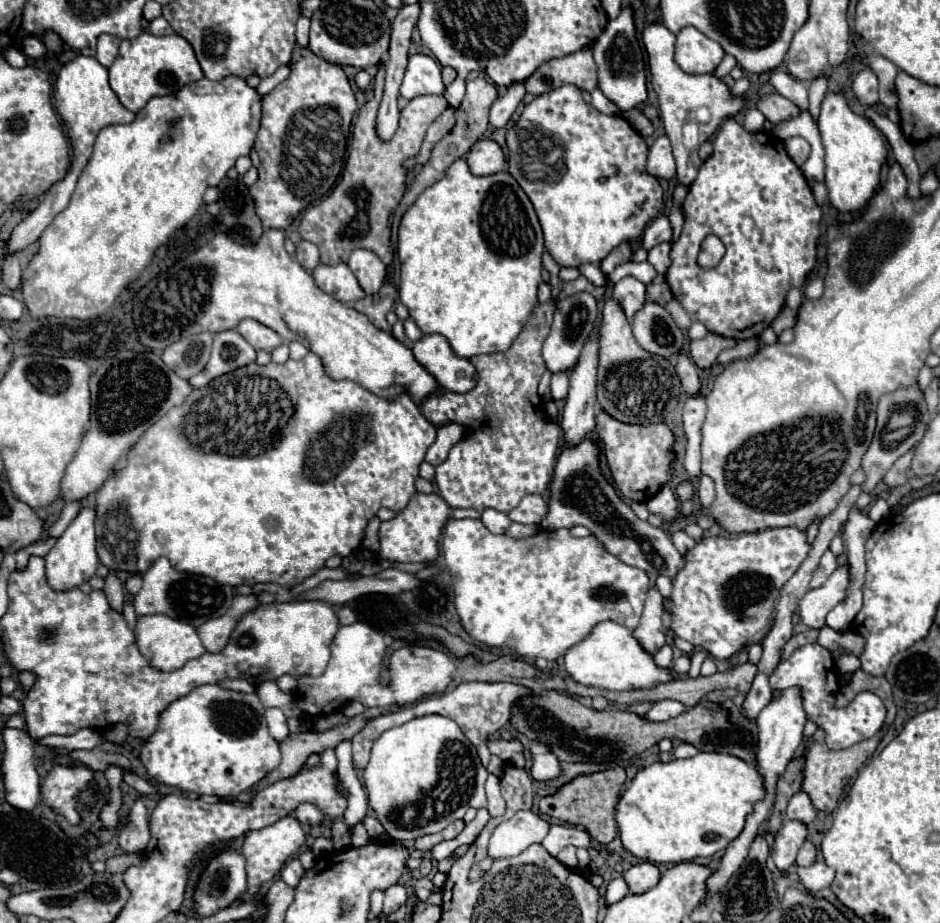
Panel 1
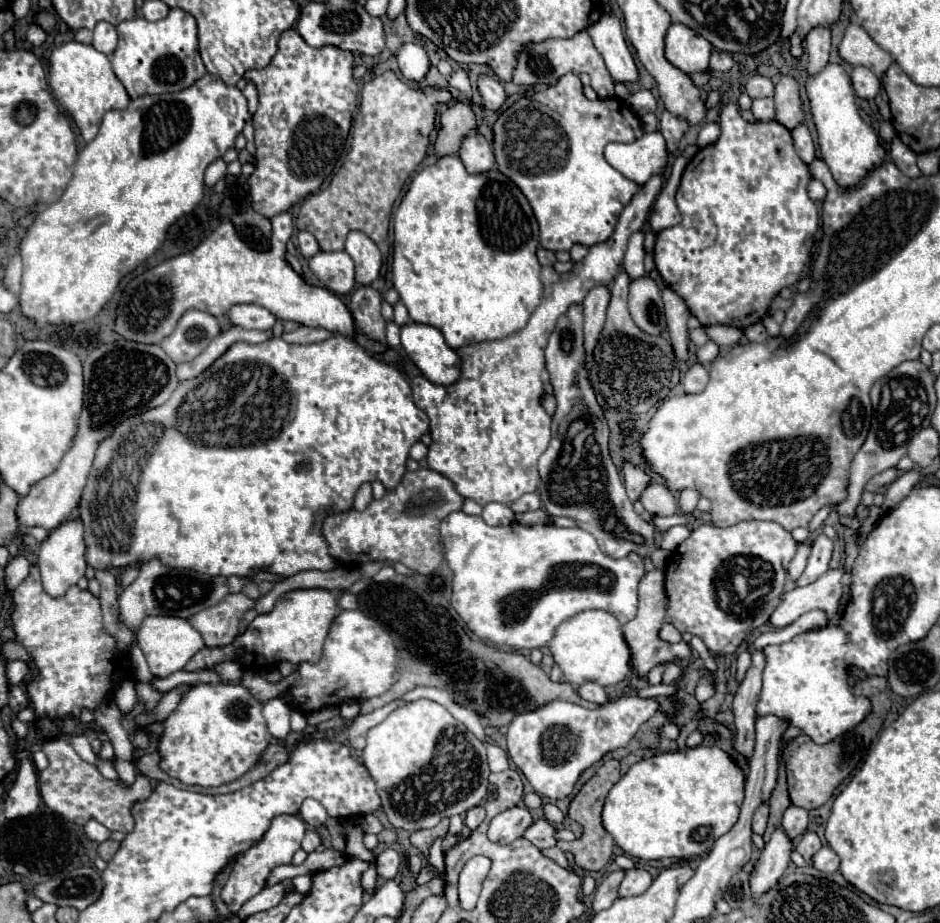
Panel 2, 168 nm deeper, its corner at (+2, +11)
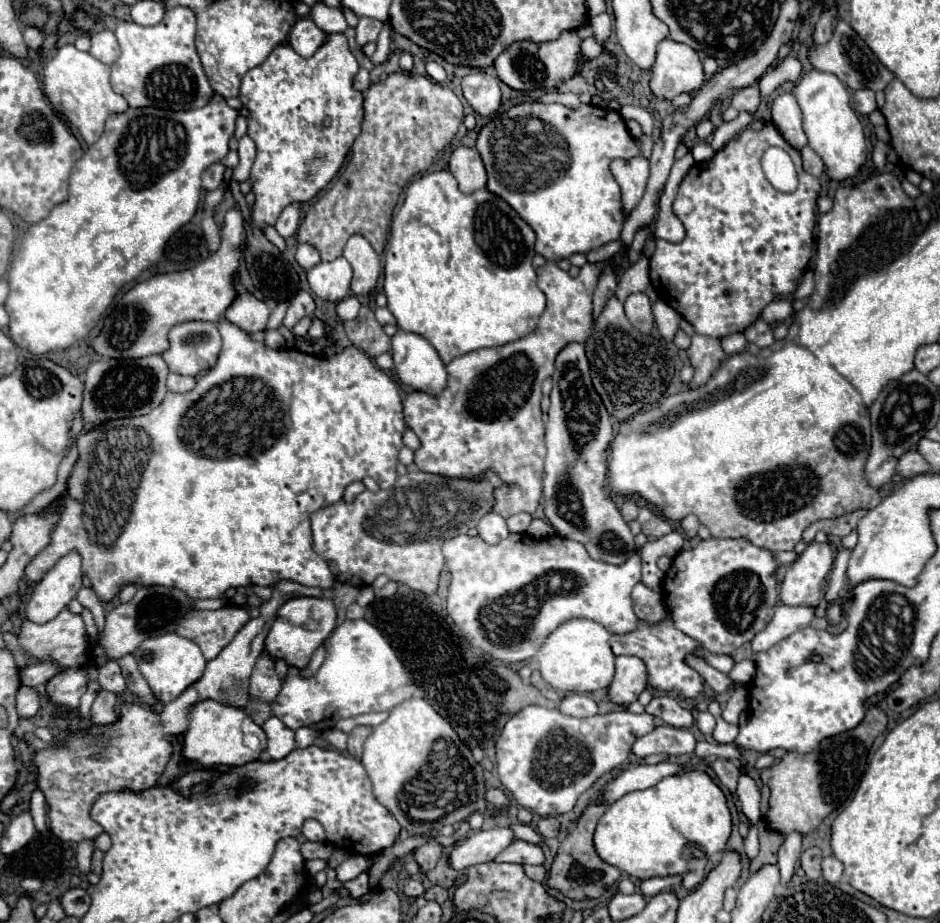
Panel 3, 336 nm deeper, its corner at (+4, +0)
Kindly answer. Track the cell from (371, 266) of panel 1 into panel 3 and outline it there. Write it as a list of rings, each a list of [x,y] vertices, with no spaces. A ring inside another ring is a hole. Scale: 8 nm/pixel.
[[[354,234],[348,238],[344,246],[344,258],[350,262],[354,270],[352,278],[352,292],[354,294],[368,294],[382,272],[382,262],[380,256],[374,252],[374,248],[368,244],[366,238]]]

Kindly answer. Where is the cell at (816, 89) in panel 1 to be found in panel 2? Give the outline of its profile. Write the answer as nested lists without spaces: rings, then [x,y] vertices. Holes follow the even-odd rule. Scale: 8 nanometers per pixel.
[[[818,27],[808,33],[806,53],[808,53],[808,75],[818,75],[828,65],[828,53],[830,53],[828,27]]]

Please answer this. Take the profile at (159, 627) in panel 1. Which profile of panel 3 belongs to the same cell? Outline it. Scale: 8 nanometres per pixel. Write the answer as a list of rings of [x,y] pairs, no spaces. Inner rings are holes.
[[[174,632],[156,636],[156,638],[146,638],[140,644],[140,648],[134,652],[134,658],[136,658],[138,668],[140,668],[142,676],[146,678],[148,686],[152,688],[152,692],[158,696],[158,700],[162,704],[176,700],[188,686],[192,686],[196,680],[200,680],[204,674],[204,666],[206,666],[206,660],[204,660],[200,648],[192,640],[186,640]]]

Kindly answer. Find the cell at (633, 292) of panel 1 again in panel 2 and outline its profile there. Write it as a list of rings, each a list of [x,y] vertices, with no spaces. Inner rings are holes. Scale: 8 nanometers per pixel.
[[[638,231],[630,237],[628,241],[628,249],[626,249],[626,255],[624,255],[624,271],[628,273],[630,281],[634,279],[640,279],[646,275],[644,271],[644,247],[642,247],[642,241],[644,241],[644,233]]]

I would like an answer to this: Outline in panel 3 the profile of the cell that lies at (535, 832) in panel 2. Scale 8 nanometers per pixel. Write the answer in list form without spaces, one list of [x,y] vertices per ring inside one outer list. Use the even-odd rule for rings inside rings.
[[[514,840],[506,850],[502,850],[494,862],[508,862],[508,864],[542,864],[544,854],[538,846],[524,842],[524,840]]]

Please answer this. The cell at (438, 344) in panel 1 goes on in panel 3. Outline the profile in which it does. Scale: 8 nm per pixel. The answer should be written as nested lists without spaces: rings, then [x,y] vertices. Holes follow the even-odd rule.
[[[398,330],[392,336],[394,368],[402,384],[426,394],[440,394],[448,374],[434,346],[418,334]]]

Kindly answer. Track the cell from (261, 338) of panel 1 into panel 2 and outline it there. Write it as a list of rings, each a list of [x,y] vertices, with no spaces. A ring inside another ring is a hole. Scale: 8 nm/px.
[[[234,305],[228,311],[228,319],[234,325],[240,325],[244,329],[256,329],[256,331],[268,331],[276,323],[276,317],[260,305]]]

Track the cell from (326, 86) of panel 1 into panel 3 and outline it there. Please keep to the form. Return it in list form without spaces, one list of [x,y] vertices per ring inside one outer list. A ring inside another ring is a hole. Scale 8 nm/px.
[[[328,34],[324,44],[310,58],[298,56],[288,44],[280,44],[272,54],[256,68],[248,70],[240,86],[240,102],[248,110],[248,136],[256,144],[256,160],[250,172],[252,192],[256,194],[256,204],[252,208],[254,224],[274,226],[280,212],[292,202],[308,202],[314,198],[340,170],[344,158],[350,152],[352,142],[360,134],[364,120],[364,96],[354,90],[352,80],[358,72],[358,62],[350,52],[348,40],[344,34]],[[324,118],[330,118],[332,124],[324,128]]]

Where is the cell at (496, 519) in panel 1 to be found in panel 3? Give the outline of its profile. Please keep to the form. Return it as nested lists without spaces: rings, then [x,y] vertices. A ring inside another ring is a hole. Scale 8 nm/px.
[[[496,512],[486,514],[486,516],[478,522],[476,530],[478,530],[478,536],[480,536],[484,542],[488,542],[488,544],[498,544],[500,540],[504,540],[504,538],[510,534],[508,528],[506,528],[506,520],[504,520],[500,514],[496,514]]]

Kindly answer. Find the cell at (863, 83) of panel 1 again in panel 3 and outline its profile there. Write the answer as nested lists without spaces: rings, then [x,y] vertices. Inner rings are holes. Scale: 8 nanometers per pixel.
[[[858,90],[852,94],[854,100],[854,110],[858,114],[872,114],[876,110],[876,98],[872,90]]]

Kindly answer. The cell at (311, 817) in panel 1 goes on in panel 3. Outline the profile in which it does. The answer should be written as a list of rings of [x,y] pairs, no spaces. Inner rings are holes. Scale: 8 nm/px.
[[[308,820],[308,822],[304,822],[302,834],[304,834],[304,838],[310,840],[310,842],[324,842],[324,840],[326,840],[326,834],[324,834],[322,824],[316,822],[316,820]]]

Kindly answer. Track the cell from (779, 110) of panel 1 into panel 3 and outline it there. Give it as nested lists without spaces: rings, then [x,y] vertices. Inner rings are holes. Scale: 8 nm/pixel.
[[[746,86],[746,88],[740,88],[734,96],[732,96],[732,102],[730,102],[738,112],[750,112],[754,114],[760,106],[760,92],[756,86]]]

